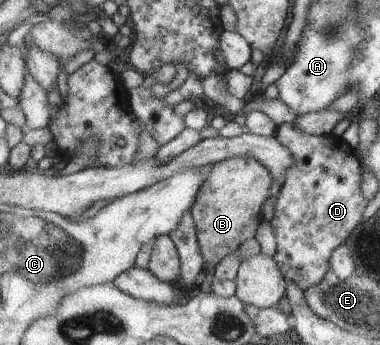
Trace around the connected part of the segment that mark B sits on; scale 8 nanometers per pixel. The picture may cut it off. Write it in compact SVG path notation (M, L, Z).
M244 155L228 157L212 164L210 173L204 177L189 208L204 268L215 267L222 257L236 251L243 241L254 237L262 221L262 203L270 195L272 180L264 165Z

